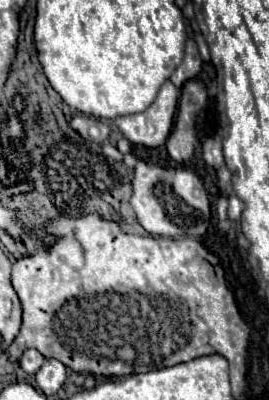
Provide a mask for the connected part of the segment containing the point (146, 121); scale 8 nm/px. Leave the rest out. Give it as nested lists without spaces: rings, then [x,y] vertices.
[[[165,81],[155,103],[147,111],[117,117],[115,125],[133,145],[161,147],[165,145],[171,133],[173,117],[177,111],[177,99],[179,99],[177,87],[171,81]]]

